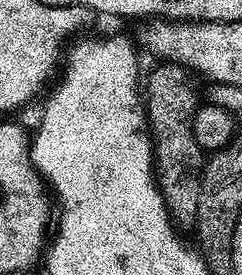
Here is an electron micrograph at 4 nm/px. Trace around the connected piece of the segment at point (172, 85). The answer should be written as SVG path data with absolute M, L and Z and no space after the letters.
M171 63L157 64L157 69L148 77L148 97L146 93L146 124L152 138L152 164L156 178L156 188L164 196L164 205L168 209L169 218L177 230L191 230L196 224L198 215L198 195L200 194L200 177L204 173L206 160L205 150L200 148L196 138L196 130L193 121L198 108L198 100L192 91L192 85L188 82L189 70L183 65Z

